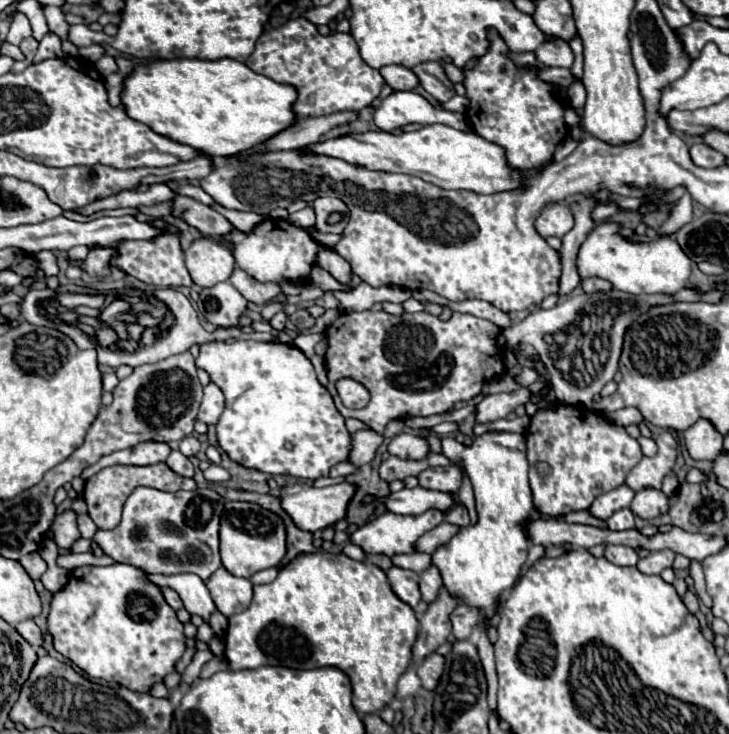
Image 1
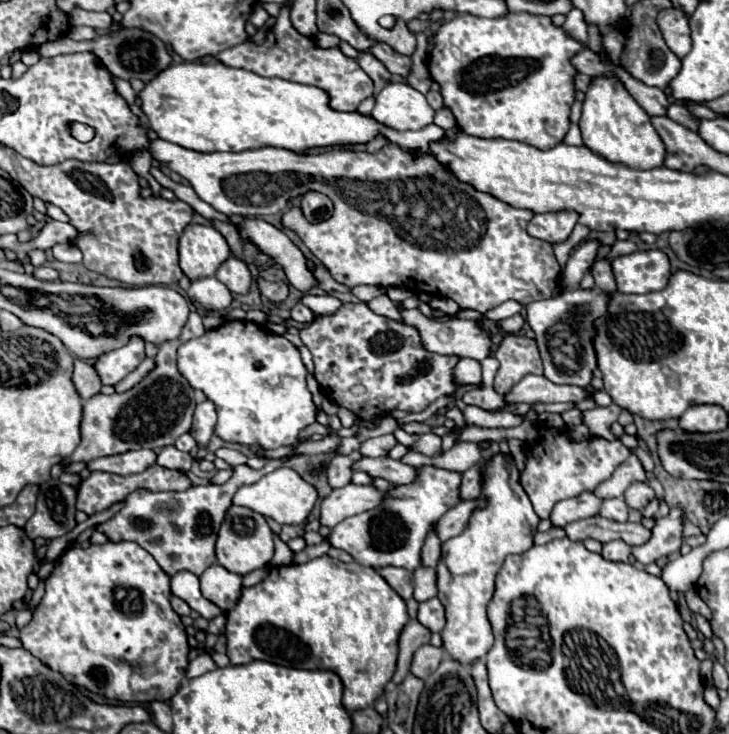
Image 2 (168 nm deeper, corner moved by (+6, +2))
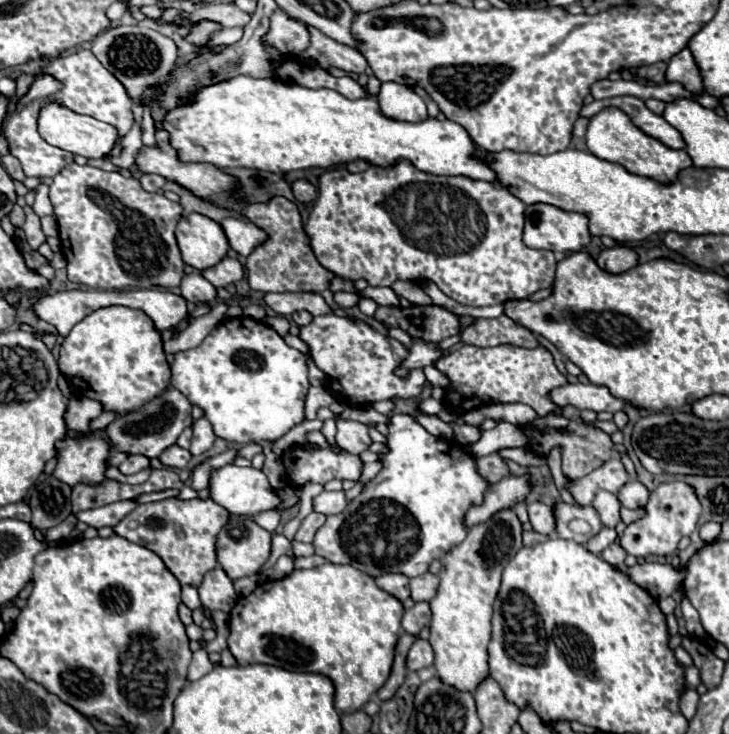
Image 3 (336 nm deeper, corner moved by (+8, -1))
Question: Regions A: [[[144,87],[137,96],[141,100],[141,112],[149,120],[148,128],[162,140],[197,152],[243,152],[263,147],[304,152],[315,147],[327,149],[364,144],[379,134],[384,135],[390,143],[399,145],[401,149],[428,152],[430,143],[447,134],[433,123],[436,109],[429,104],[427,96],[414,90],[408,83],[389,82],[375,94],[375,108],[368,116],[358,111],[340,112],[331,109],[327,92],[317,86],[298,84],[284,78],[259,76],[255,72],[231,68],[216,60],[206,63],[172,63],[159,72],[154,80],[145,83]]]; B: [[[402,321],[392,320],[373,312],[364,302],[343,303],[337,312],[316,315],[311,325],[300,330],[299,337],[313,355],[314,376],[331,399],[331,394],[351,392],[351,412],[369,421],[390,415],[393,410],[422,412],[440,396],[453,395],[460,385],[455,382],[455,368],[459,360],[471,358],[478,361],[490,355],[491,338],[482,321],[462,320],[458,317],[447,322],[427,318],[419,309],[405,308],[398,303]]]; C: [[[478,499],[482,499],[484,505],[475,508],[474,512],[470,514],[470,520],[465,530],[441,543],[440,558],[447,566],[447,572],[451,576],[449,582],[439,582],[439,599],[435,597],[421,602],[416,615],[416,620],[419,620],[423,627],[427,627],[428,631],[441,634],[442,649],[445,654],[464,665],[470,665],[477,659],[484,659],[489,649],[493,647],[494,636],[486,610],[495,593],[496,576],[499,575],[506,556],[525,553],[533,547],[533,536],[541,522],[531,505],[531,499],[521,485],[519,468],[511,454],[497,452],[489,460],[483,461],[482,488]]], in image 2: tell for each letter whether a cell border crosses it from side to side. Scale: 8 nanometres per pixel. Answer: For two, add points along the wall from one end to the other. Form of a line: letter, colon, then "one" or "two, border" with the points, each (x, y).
A: two, border (369, 115), (382, 125), (399, 131), (419, 129), (432, 123)
B: two, border (401, 321), (409, 323), (418, 332), (422, 345), (428, 350), (461, 357)
C: two, border (437, 599), (443, 606), (443, 615), (445, 617), (445, 623), (440, 633)

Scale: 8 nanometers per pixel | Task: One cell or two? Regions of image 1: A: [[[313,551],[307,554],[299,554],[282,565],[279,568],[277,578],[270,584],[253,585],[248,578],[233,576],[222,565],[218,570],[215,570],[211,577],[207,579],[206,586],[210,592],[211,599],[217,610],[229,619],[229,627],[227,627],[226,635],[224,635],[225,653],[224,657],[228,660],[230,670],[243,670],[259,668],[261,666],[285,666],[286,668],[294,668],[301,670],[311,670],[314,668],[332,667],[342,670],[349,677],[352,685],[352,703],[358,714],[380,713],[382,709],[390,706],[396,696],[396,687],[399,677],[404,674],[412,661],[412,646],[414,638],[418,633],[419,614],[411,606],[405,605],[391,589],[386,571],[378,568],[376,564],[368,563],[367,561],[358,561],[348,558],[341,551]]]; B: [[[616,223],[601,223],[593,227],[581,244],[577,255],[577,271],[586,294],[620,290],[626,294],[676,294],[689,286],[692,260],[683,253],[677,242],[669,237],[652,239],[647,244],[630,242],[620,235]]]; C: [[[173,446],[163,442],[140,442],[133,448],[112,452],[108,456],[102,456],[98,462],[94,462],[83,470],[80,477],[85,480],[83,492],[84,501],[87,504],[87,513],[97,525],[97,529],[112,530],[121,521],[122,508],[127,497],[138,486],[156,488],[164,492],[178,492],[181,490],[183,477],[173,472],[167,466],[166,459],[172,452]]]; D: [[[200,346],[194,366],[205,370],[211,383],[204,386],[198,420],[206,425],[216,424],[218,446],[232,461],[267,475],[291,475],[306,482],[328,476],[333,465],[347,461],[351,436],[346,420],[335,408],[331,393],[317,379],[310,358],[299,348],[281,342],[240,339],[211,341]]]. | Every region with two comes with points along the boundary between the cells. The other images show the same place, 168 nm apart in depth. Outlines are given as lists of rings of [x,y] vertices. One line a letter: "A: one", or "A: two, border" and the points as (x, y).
A: two, border (254, 585), (251, 589), (250, 602), (246, 608), (228, 617)
B: two, border (582, 279), (594, 275), (603, 277), (613, 288)
C: two, border (165, 463), (109, 465), (99, 469), (85, 481)
D: two, border (211, 383), (220, 390), (224, 397), (223, 408), (216, 423)

